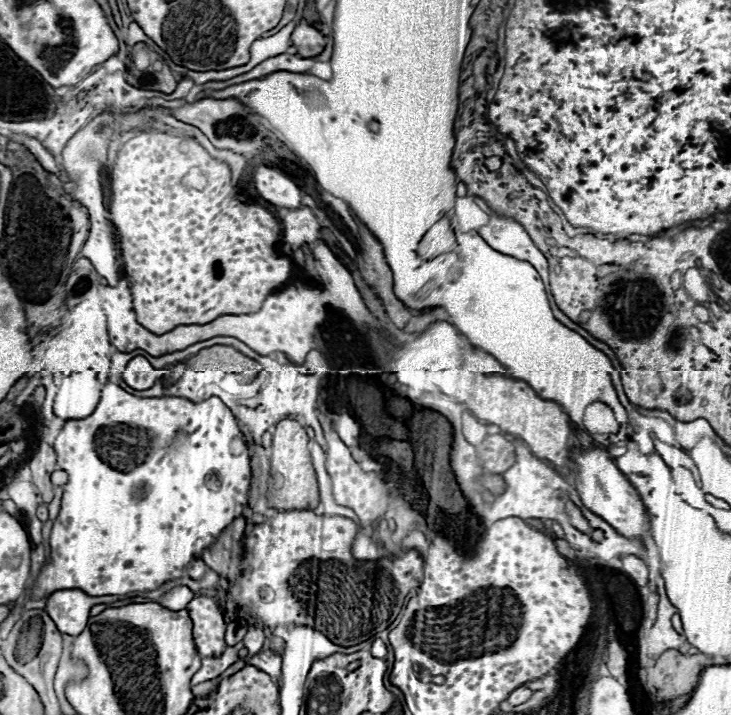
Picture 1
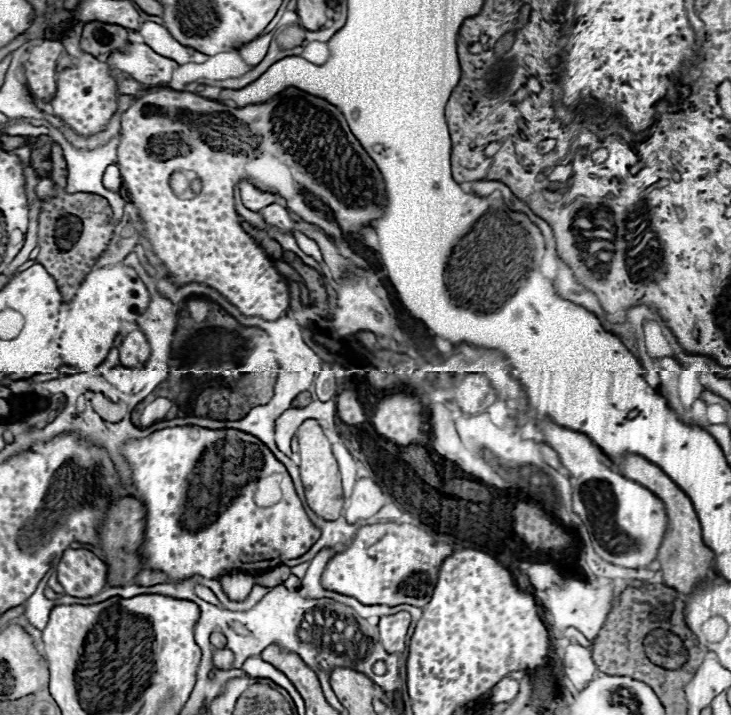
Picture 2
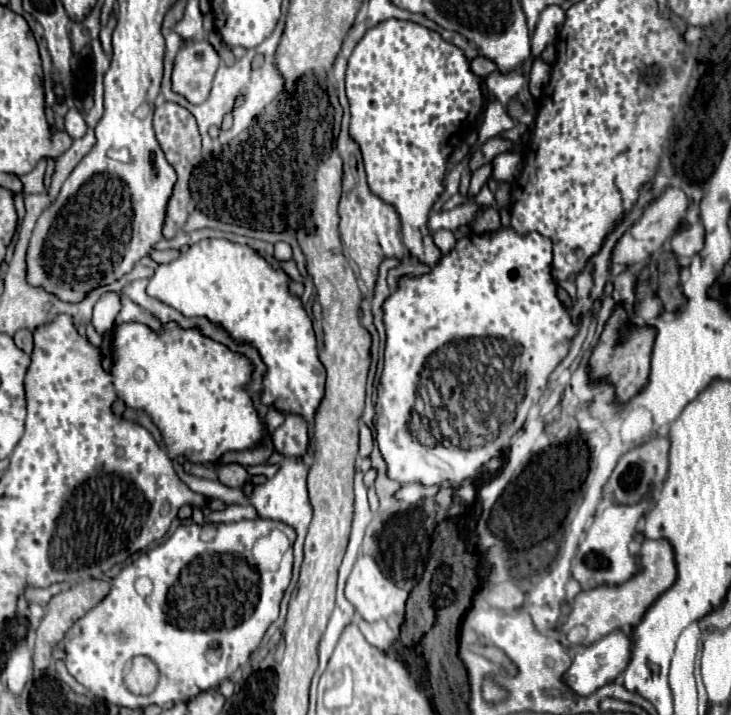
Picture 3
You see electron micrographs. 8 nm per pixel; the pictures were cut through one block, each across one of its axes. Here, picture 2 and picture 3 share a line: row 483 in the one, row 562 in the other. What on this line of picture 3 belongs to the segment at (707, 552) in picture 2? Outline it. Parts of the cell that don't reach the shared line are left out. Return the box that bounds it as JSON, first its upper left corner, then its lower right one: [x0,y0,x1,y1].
[558,540,676,646]

